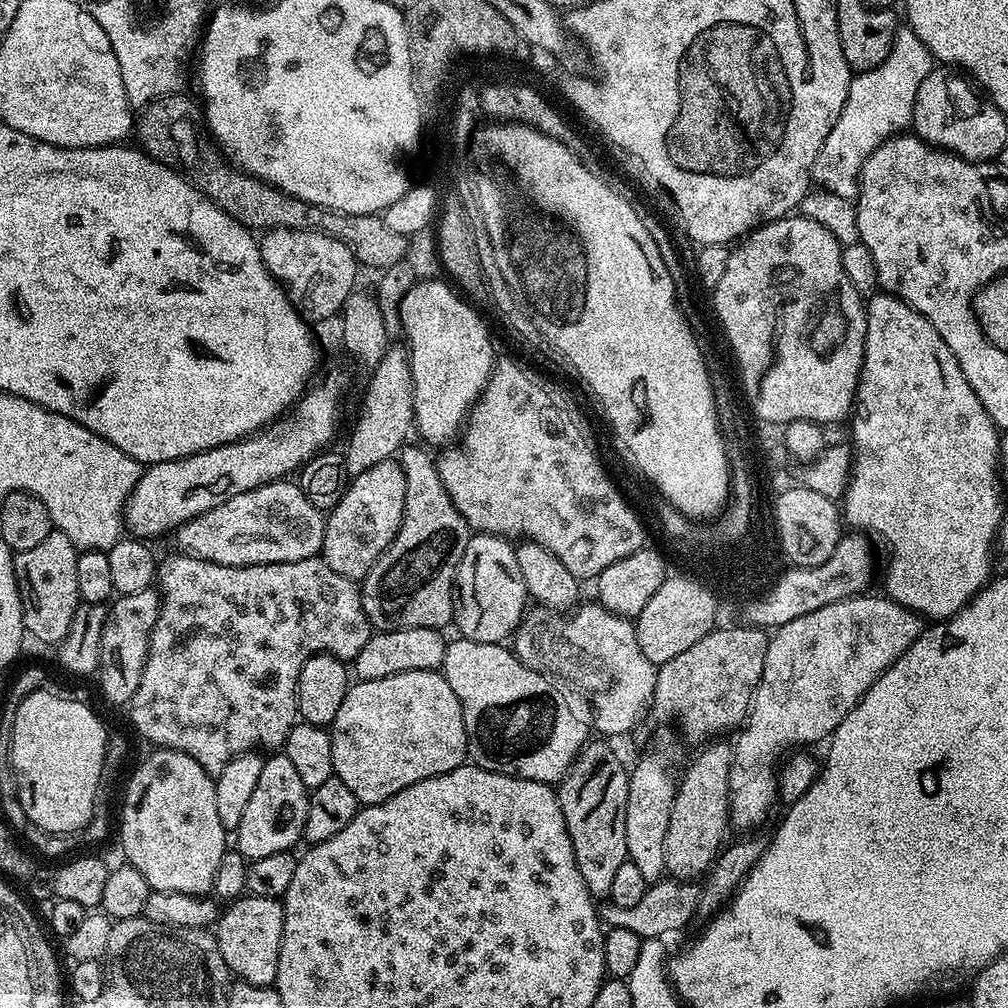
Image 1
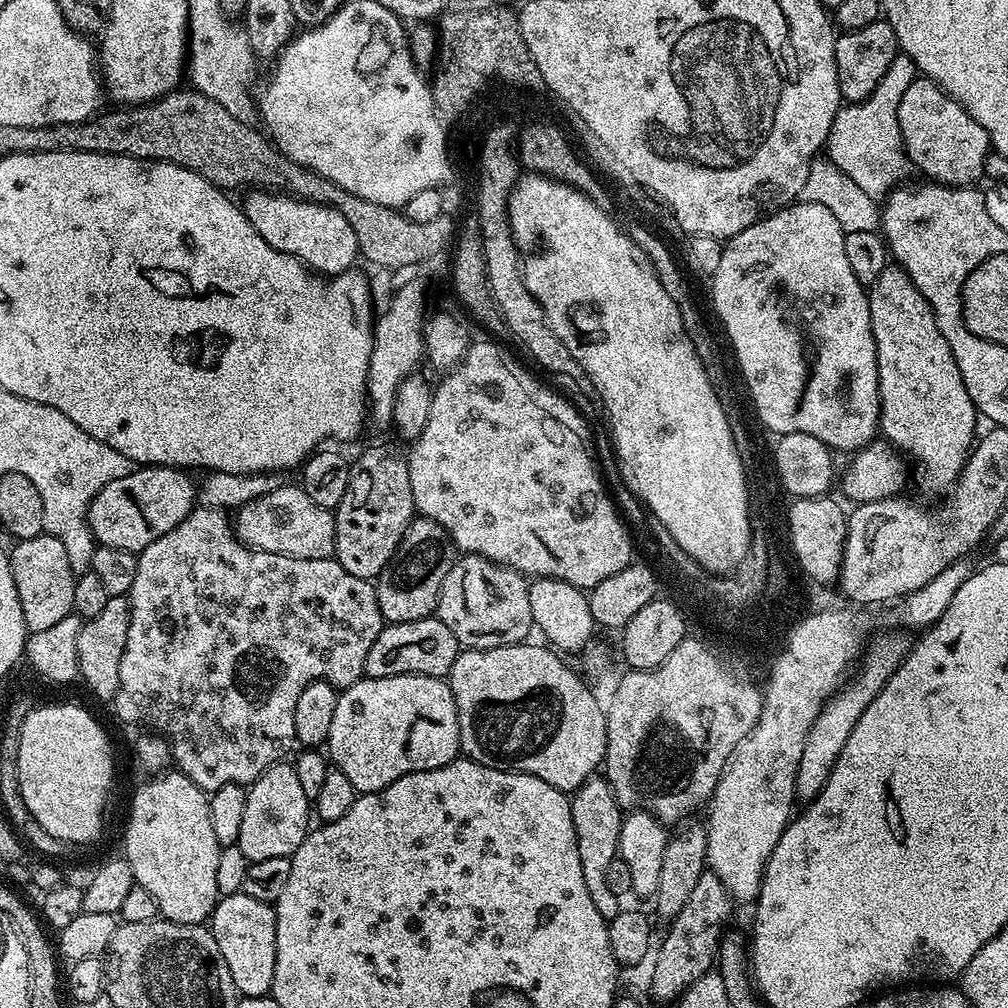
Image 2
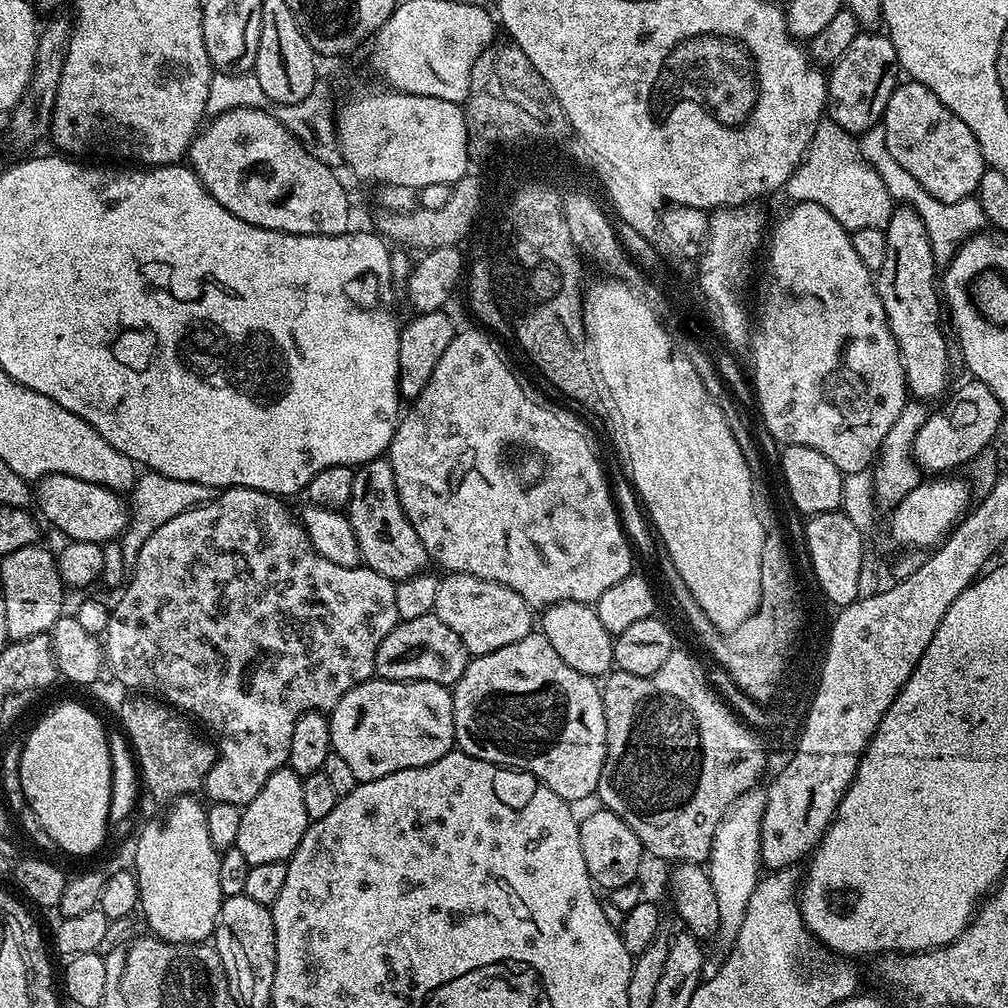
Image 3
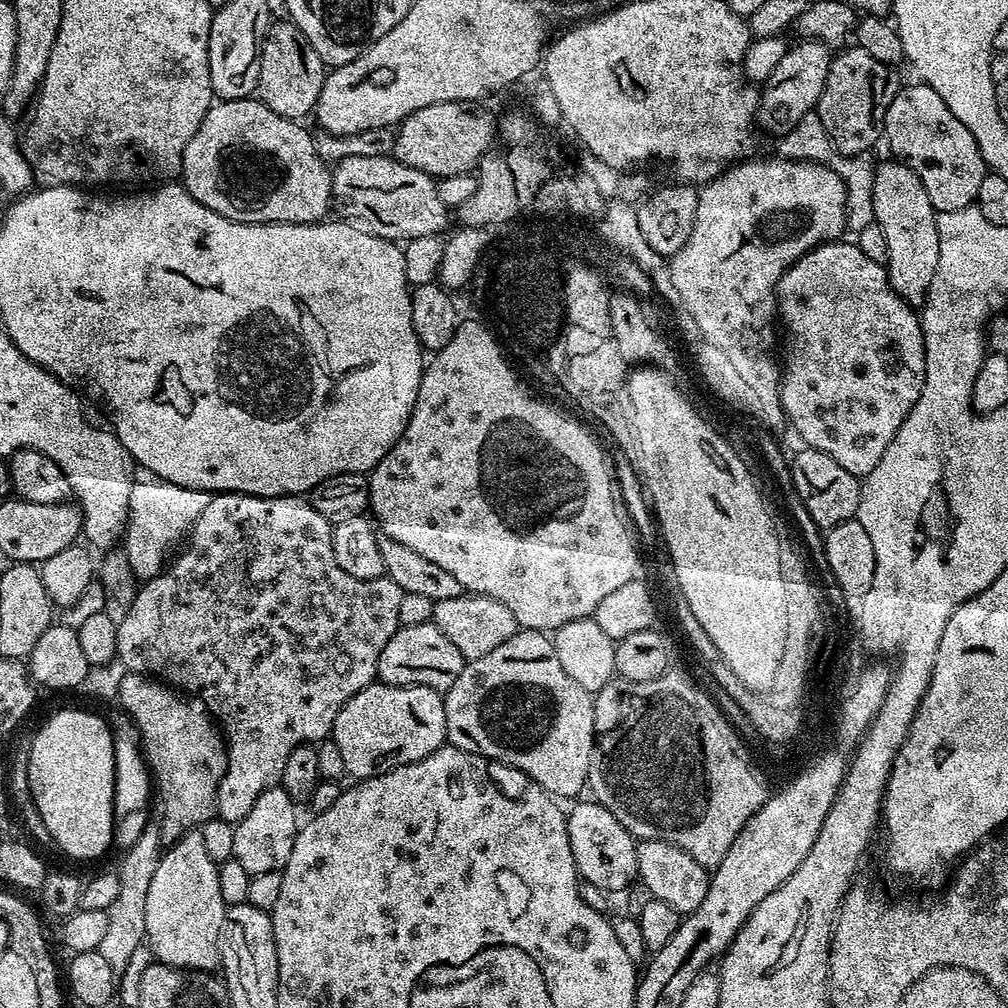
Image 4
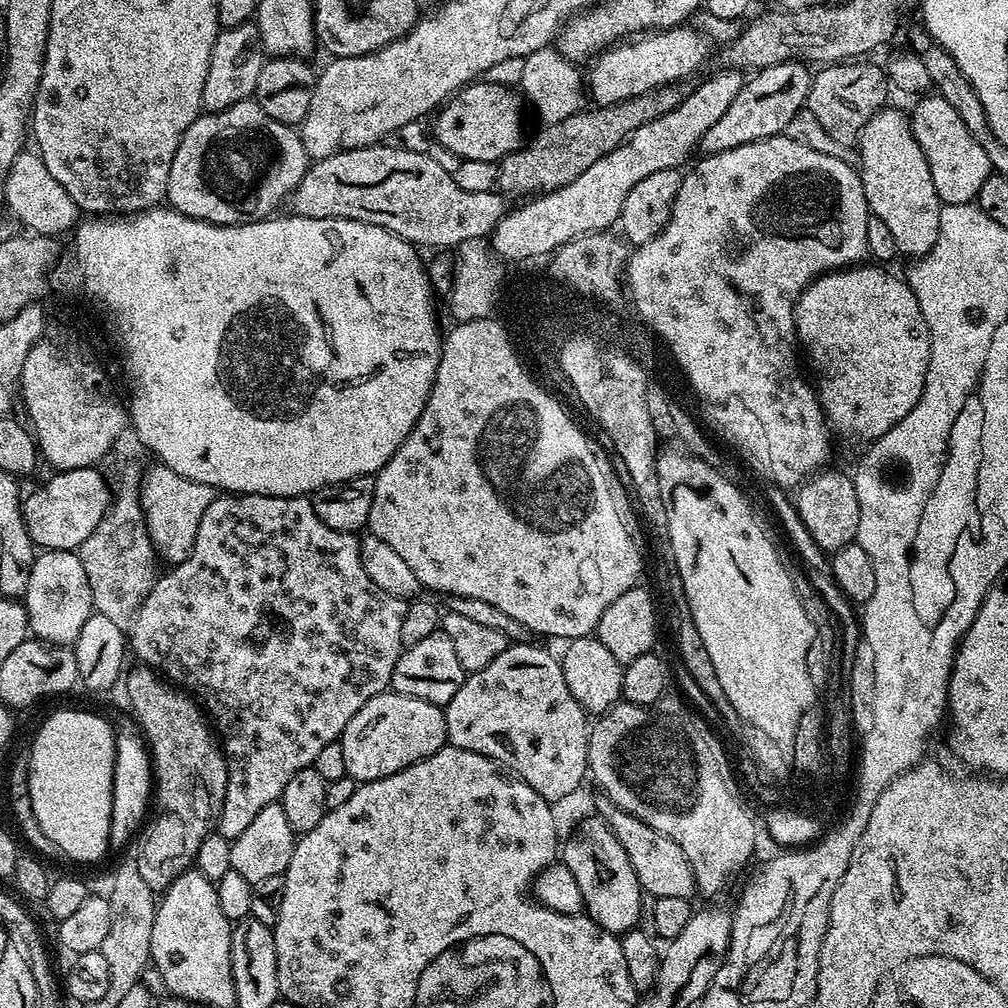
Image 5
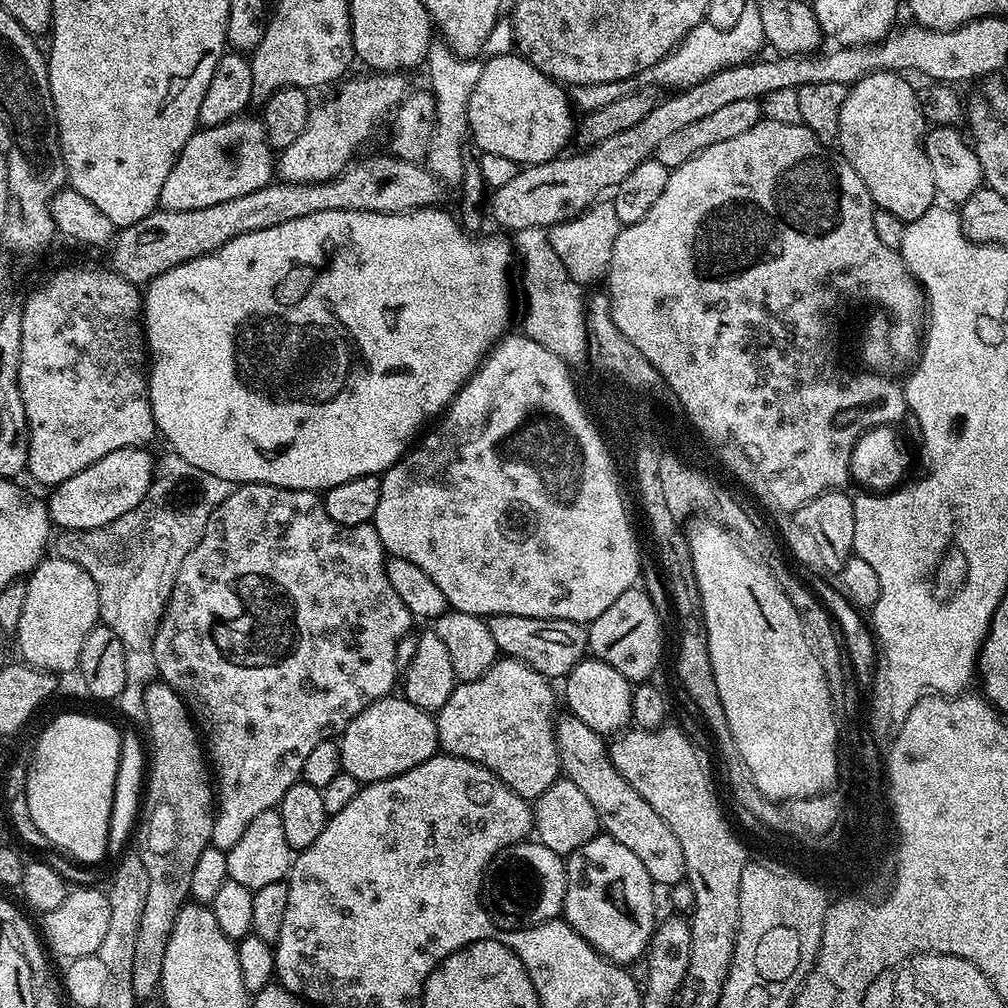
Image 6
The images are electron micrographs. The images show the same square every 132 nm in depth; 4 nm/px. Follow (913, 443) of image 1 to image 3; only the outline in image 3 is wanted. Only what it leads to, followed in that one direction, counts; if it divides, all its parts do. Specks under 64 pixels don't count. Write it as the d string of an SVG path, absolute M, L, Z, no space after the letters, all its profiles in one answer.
M911 206L893 207L884 237L886 262L882 262L874 276L878 298L882 298L890 330L904 359L908 391L917 401L929 402L935 396L943 397L948 384L948 340L940 329L942 300L938 295L938 265L926 226Z

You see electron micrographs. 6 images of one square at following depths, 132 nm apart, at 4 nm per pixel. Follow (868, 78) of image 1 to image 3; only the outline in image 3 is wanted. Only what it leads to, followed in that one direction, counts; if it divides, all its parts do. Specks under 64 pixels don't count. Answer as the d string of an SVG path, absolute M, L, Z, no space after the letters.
M877 126L863 133L859 137L858 143L862 150L862 158L866 158L866 162L870 162L870 166L878 174L878 178L882 178L893 201L904 206L911 206L922 218L937 265L947 265L956 249L968 237L977 235L983 229L980 227L985 227L984 211L976 196L968 196L958 202L938 202L938 198L934 198L926 190L922 190L922 186L918 186L915 178L907 170L902 170L902 165L893 158L890 150L886 150L886 134L883 127Z

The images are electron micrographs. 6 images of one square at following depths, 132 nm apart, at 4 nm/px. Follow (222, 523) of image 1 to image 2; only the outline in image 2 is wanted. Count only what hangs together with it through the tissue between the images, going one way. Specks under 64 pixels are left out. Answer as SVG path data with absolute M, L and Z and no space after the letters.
M300 486L276 489L240 508L234 516L234 531L236 537L250 548L261 548L263 552L286 554L294 558L327 560L336 550L336 518L333 509L318 506L318 502L314 502L314 498L310 498L310 494L306 494Z

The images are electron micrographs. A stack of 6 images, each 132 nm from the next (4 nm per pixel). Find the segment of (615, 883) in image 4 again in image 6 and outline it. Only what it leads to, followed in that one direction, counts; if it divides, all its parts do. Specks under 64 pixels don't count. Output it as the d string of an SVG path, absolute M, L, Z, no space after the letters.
M597 834L590 842L578 846L578 850L568 853L566 865L568 881L566 882L565 902L562 913L563 919L586 943L588 943L589 946L595 948L605 960L610 960L612 963L621 966L628 966L631 965L631 960L636 960L639 956L641 959L641 957L647 953L648 944L652 940L652 934L655 932L658 923L658 915L656 916L656 896L652 893L652 891L654 891L654 885L650 878L650 874L646 874L646 866L642 866L642 862L638 862L638 858L629 848L627 848L627 846L622 846L622 842L618 842L614 837L607 834Z

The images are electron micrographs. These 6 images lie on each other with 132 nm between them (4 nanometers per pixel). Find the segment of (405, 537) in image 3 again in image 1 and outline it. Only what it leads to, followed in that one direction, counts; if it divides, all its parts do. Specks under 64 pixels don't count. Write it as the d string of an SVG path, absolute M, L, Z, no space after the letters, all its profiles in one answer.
M395 459L370 466L349 479L342 498L327 513L324 522L322 559L342 578L363 581L378 558L394 542L406 506L406 478Z

